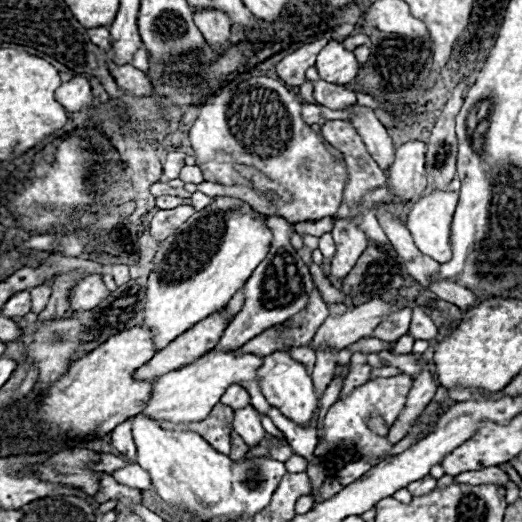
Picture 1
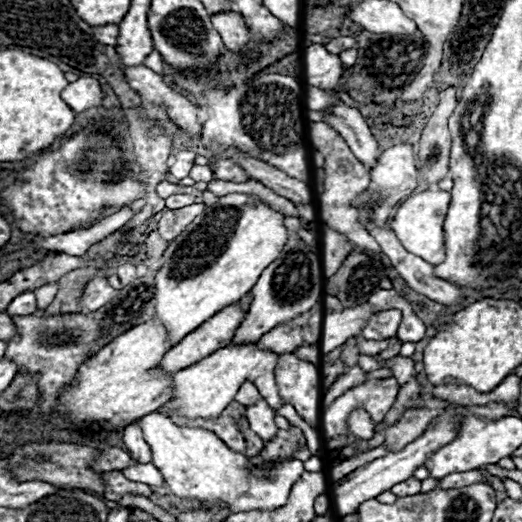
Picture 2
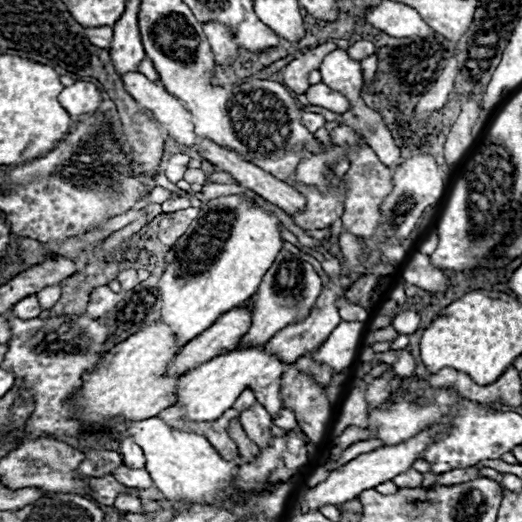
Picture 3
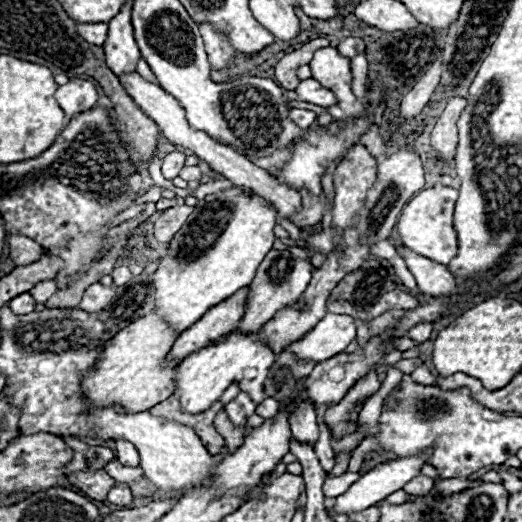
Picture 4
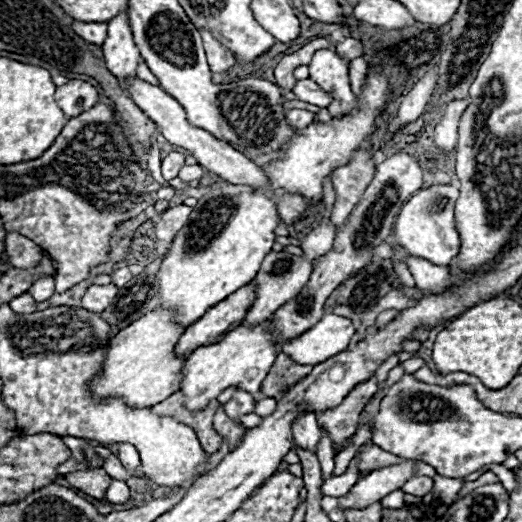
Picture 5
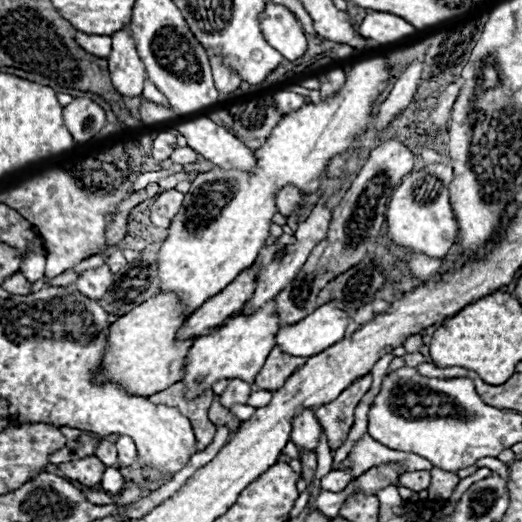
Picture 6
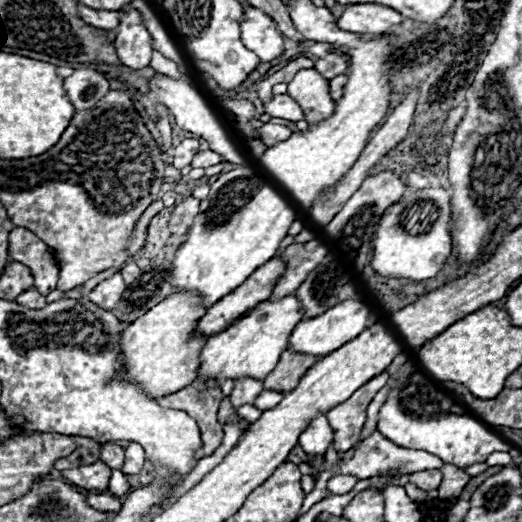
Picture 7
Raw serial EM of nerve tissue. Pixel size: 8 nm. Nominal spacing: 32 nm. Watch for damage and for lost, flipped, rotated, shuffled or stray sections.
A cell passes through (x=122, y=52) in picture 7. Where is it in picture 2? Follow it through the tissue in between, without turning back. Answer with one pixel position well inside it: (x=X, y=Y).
(x=135, y=43)

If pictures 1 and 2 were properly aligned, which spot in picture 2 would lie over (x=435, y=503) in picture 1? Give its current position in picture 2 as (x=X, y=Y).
(x=421, y=504)

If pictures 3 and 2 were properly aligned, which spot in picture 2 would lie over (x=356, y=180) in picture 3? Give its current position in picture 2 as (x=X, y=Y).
(x=329, y=177)

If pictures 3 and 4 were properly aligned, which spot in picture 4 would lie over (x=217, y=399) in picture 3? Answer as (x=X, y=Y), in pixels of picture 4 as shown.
(x=206, y=393)

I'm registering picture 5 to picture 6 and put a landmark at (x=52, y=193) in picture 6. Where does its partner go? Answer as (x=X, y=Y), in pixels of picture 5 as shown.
(x=63, y=220)

